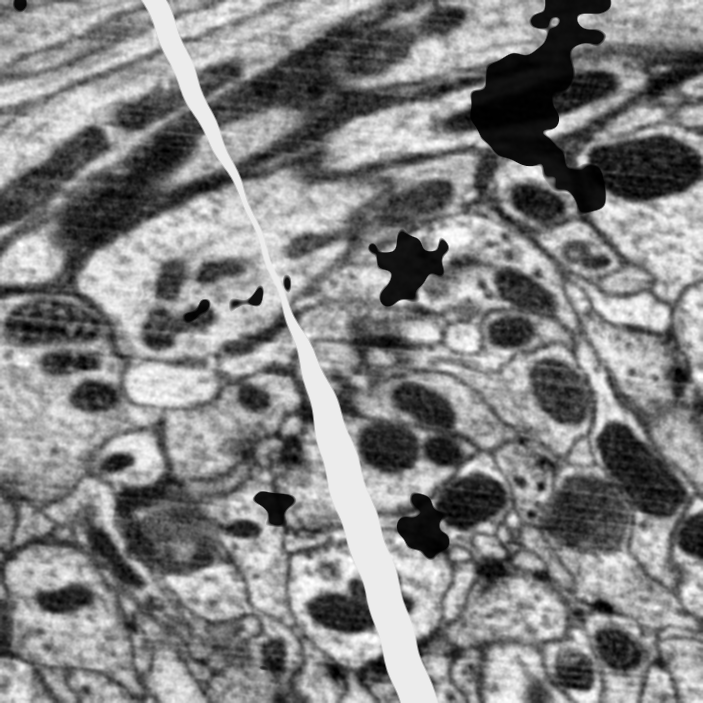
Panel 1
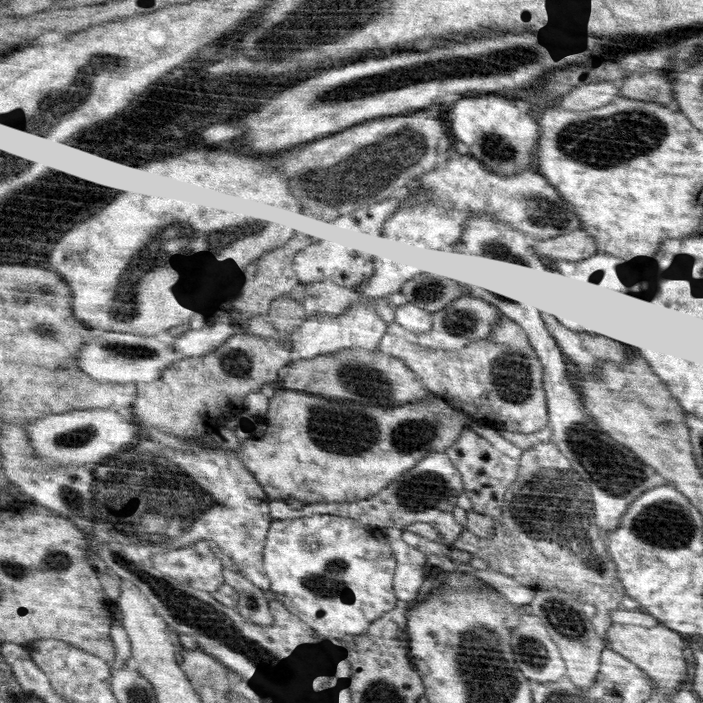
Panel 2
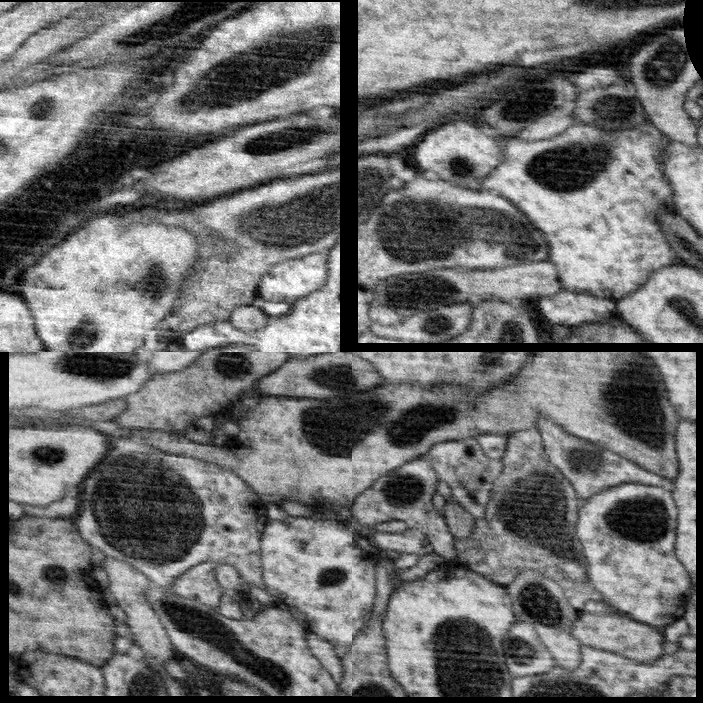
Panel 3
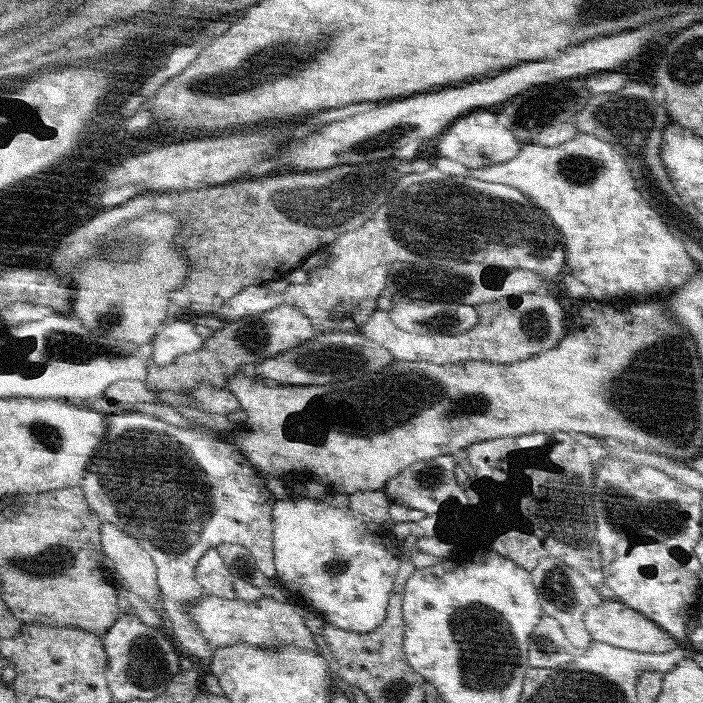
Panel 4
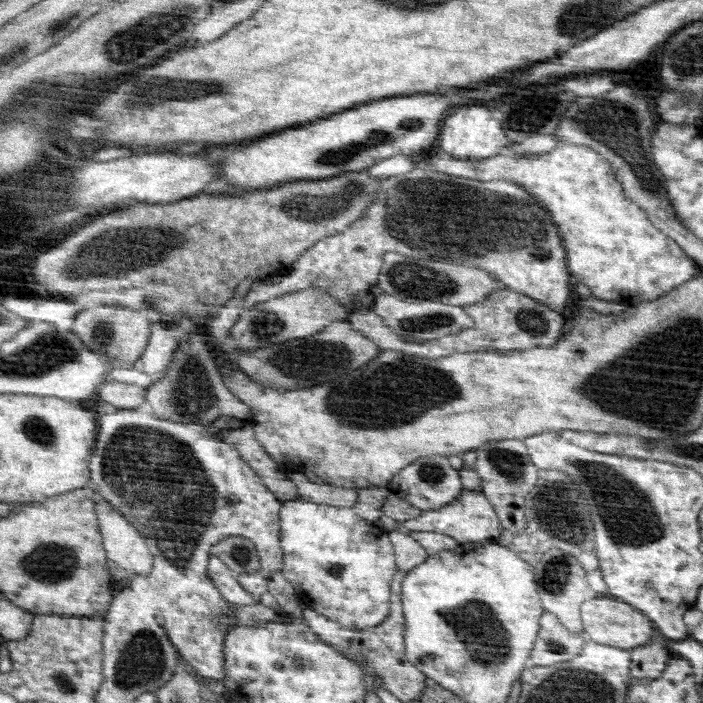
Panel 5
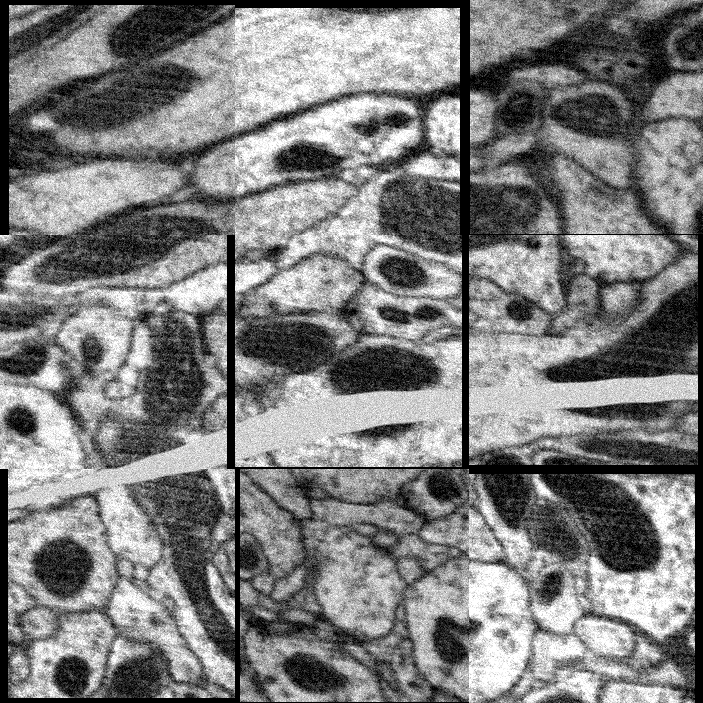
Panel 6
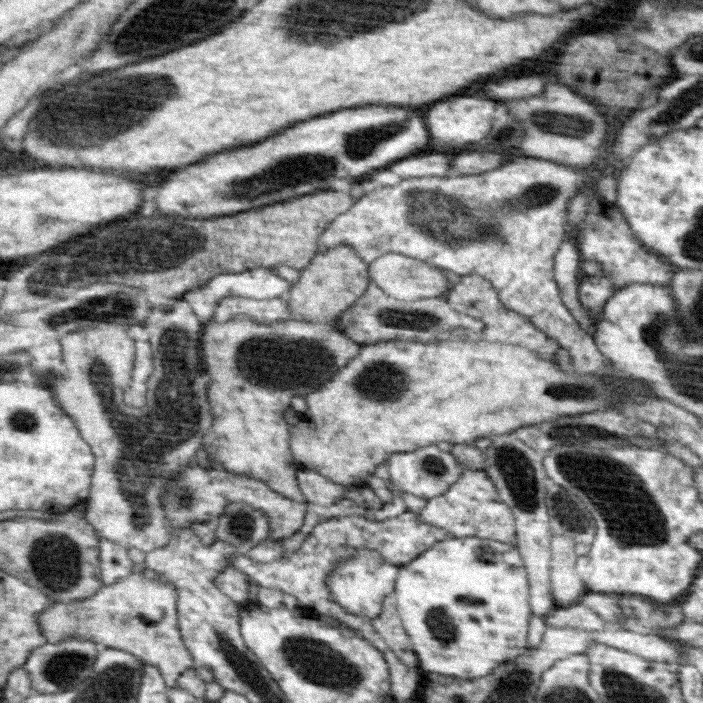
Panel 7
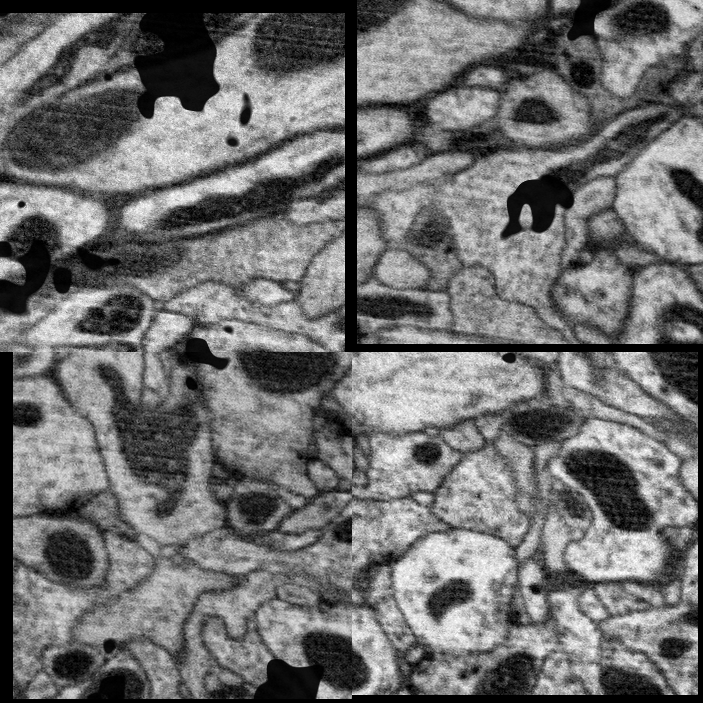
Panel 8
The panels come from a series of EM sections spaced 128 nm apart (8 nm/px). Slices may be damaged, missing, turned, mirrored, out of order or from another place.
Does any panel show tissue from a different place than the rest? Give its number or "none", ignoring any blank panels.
none

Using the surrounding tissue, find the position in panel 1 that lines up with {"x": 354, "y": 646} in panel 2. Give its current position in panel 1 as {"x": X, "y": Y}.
{"x": 374, "y": 675}

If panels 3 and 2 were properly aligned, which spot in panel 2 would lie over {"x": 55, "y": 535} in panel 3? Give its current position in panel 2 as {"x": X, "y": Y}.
{"x": 59, "y": 519}

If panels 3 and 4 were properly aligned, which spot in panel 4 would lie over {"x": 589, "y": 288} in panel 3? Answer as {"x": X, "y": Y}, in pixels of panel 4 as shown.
{"x": 608, "y": 287}

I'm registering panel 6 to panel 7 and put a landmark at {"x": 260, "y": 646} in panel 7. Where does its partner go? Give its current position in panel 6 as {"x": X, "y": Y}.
{"x": 267, "y": 660}

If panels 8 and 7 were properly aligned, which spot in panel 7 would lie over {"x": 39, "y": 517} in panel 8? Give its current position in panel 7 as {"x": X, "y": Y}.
{"x": 26, "y": 521}

